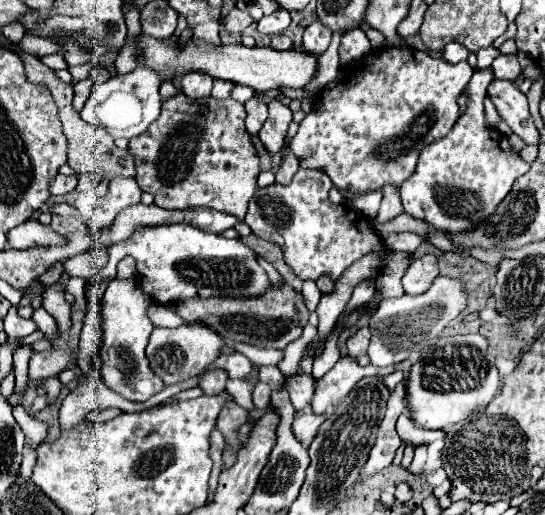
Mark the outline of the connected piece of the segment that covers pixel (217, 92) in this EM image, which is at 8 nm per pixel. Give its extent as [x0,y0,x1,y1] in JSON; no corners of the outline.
[213,78,237,98]

